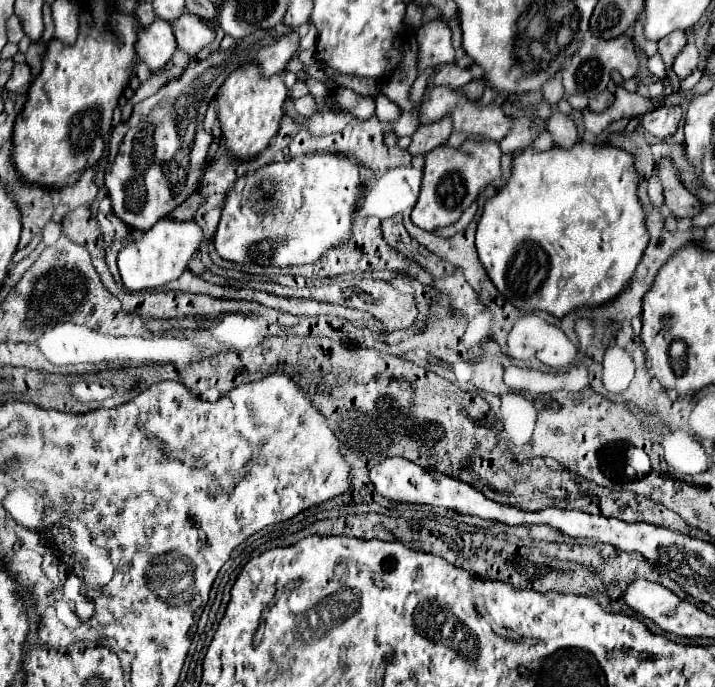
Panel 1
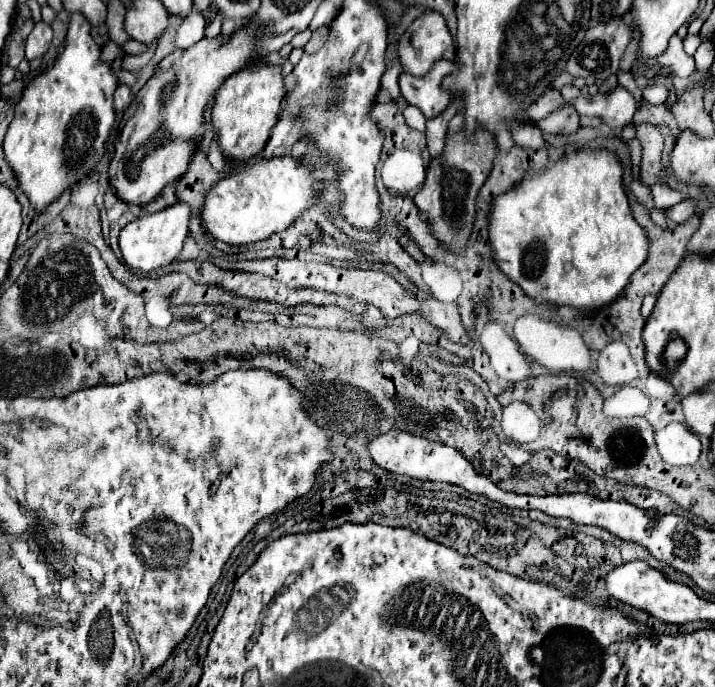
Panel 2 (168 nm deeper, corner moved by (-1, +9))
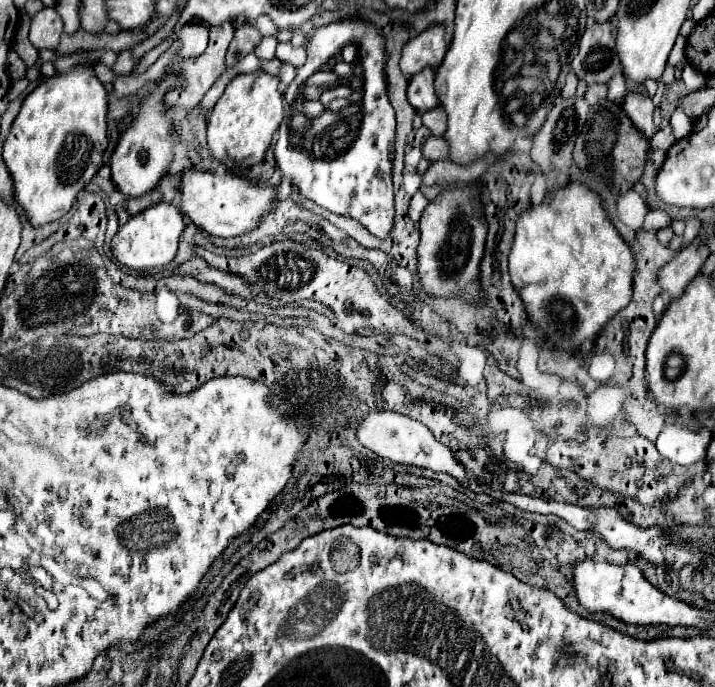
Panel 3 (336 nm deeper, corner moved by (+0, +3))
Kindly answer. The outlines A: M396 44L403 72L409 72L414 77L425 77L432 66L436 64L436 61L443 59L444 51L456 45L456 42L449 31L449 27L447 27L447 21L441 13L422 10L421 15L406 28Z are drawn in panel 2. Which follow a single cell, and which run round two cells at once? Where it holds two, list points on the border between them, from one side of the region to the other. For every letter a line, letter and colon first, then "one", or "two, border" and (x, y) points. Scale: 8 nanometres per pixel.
A: one

